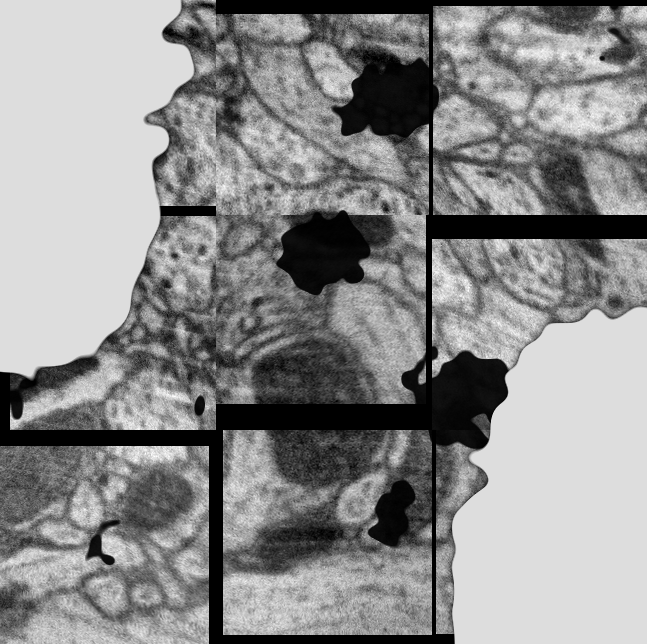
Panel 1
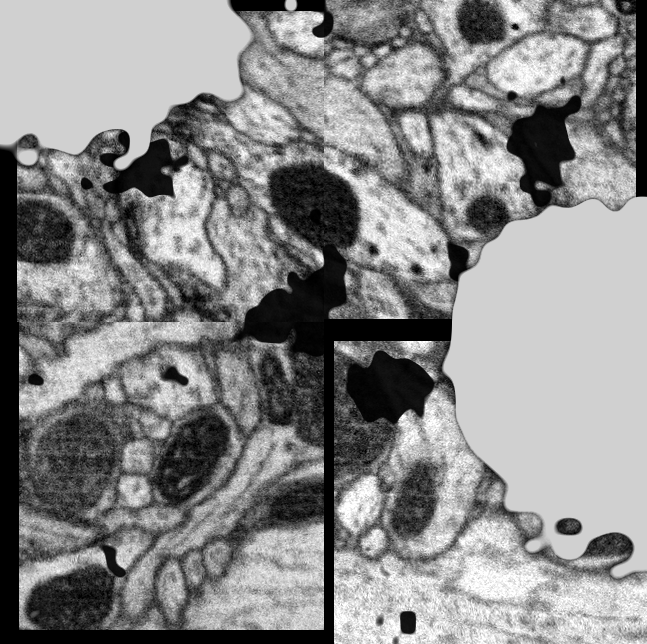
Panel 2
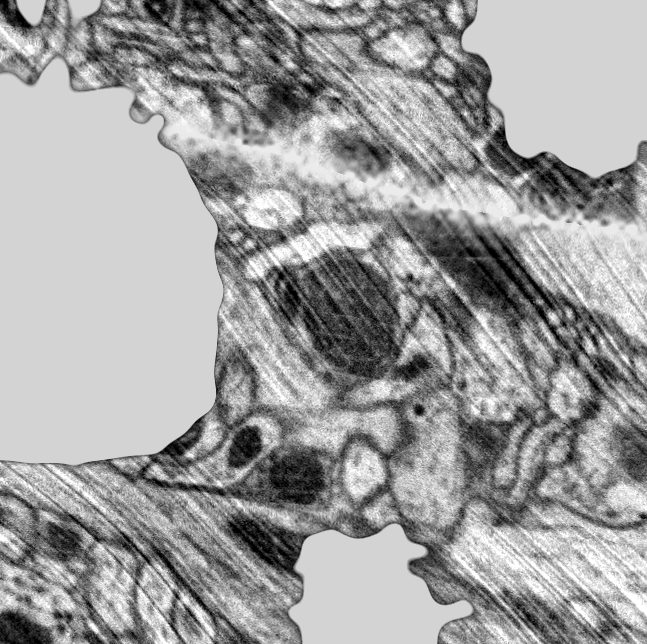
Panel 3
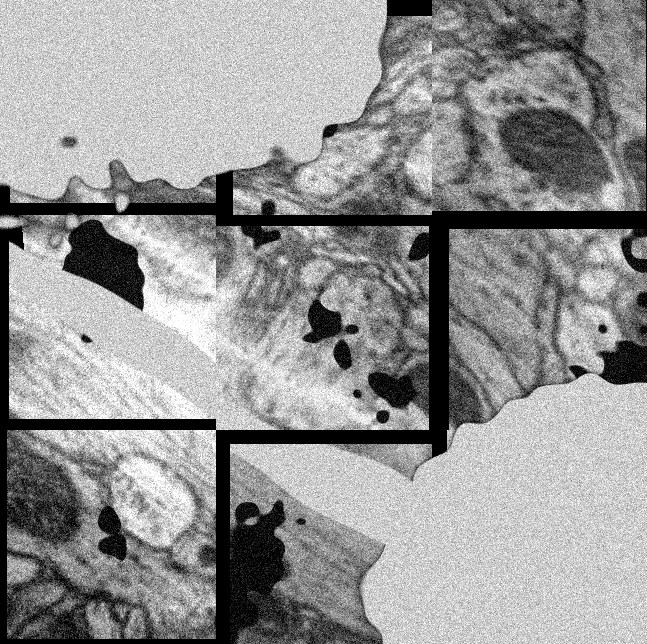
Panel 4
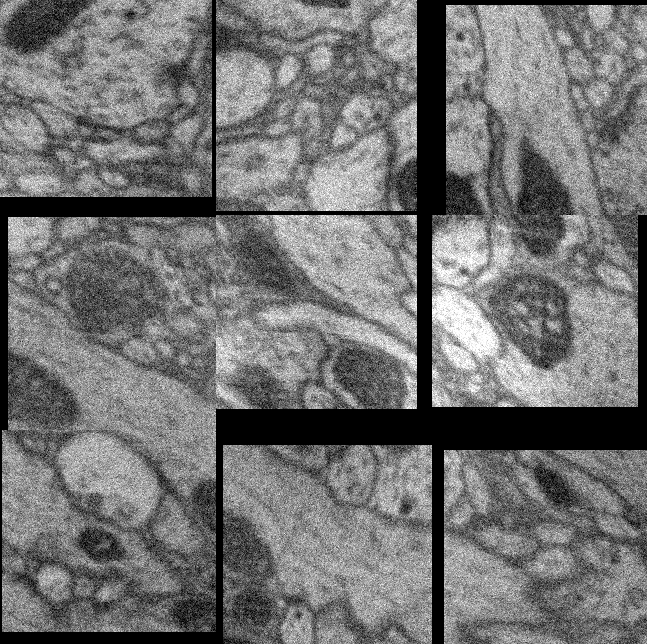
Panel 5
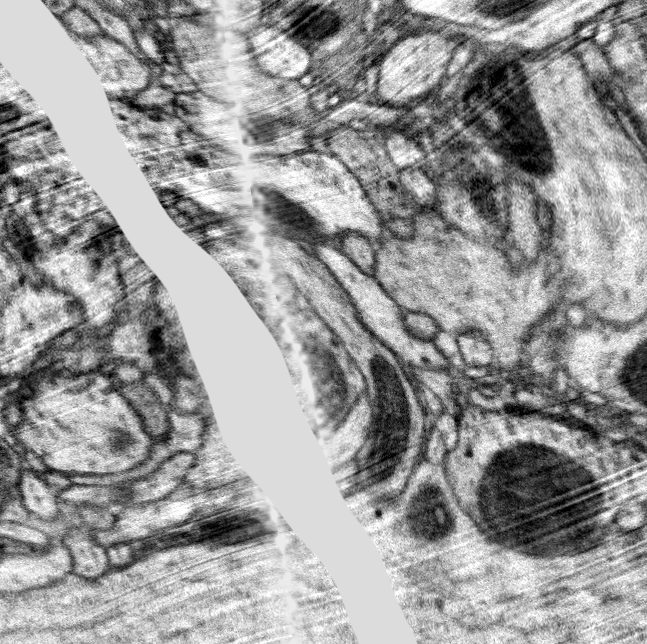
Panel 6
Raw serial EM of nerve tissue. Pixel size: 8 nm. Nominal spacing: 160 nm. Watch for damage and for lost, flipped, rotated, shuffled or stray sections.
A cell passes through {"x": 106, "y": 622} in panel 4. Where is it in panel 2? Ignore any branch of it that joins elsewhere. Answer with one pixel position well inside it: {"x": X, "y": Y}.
{"x": 135, "y": 492}

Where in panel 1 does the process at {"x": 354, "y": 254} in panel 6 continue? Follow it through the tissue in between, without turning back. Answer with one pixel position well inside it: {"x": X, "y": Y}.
{"x": 420, "y": 271}

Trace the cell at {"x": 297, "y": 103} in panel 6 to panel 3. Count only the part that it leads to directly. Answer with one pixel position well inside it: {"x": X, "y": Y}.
{"x": 406, "y": 108}

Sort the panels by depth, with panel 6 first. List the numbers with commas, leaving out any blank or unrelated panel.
6, 1, 2, 3, 5, 4

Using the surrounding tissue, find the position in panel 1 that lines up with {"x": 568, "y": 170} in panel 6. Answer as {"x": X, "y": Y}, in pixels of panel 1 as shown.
{"x": 614, "y": 253}

